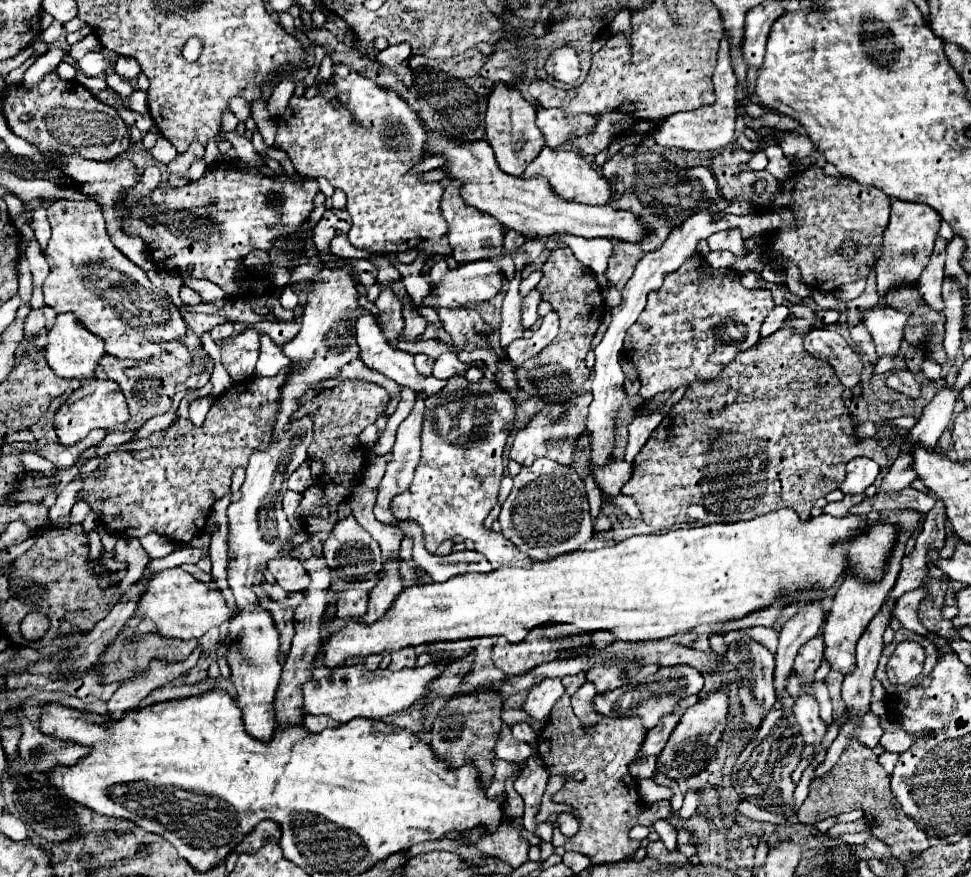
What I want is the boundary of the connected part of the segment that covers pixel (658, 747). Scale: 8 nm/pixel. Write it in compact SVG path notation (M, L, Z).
M674 712L672 716L664 716L656 728L652 728L640 748L638 756L650 756L650 754L660 754L664 750L664 744L668 742L668 736L672 734L672 728L676 728L680 720L680 714Z

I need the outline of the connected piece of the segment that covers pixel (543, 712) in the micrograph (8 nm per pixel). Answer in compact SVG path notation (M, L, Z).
M546 678L542 680L540 684L532 686L530 692L528 692L528 698L524 702L524 710L540 720L540 722L546 722L548 716L550 716L550 710L554 706L554 702L564 694L564 686L560 680L552 680L552 678Z

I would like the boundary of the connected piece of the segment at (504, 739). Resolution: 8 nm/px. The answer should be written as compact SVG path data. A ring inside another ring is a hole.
M508 724L502 726L498 742L496 742L496 756L508 762L518 762L524 764L528 760L528 756L532 754L532 748L526 742L518 742L512 736L512 728Z

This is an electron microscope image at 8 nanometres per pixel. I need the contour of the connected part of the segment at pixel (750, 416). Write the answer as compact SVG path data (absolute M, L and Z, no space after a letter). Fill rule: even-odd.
M792 316L784 328L762 338L752 350L739 352L720 376L704 384L692 384L684 400L668 412L672 418L666 418L654 430L634 460L632 478L622 488L622 494L636 500L642 520L648 526L740 522L784 506L794 508L802 520L808 520L814 502L836 490L840 480L844 480L846 460L868 454L882 468L886 466L888 458L878 456L876 444L874 450L866 450L864 442L854 440L852 414L842 400L844 386L840 386L834 368L826 360L818 360L804 350L798 328L806 332L812 324ZM810 374L826 374L826 378L816 382ZM748 384L752 384L758 394L748 394Z

